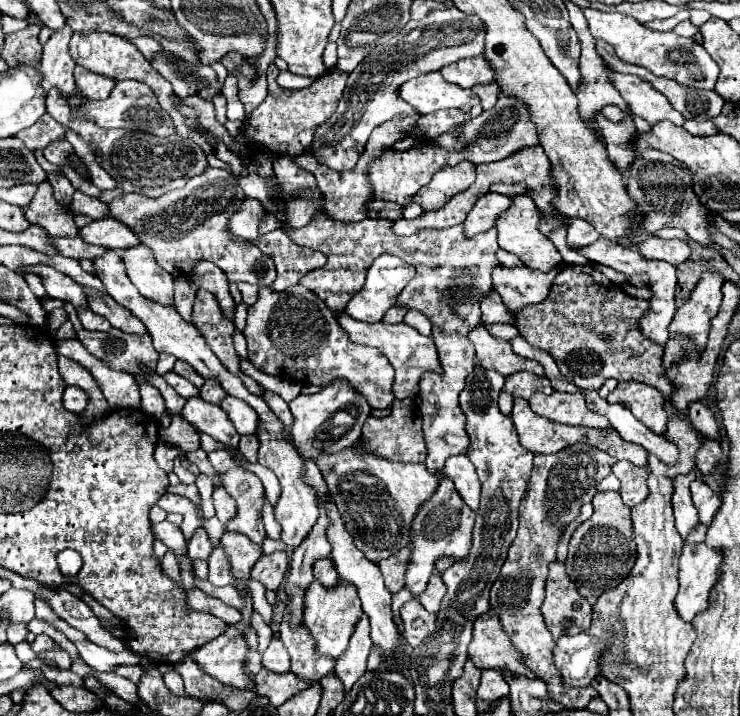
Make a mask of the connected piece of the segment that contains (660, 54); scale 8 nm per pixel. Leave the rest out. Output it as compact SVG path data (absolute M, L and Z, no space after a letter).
M591 8L583 10L583 14L587 18L591 36L611 44L615 54L623 62L643 66L651 74L671 78L671 80L679 82L681 86L703 88L703 90L715 88L719 68L717 68L715 60L705 52L705 48L699 46L697 42L693 42L691 38L681 38L681 36L675 36L673 32L661 34L661 32L647 30L637 20L633 20L631 16L625 16L625 14L605 14L605 12L597 12L597 10L591 10Z

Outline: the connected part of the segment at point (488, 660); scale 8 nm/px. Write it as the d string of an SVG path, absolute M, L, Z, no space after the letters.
M493 610L475 620L473 640L469 644L467 654L479 670L509 670L511 674L533 678L533 672L525 664L521 664L521 654L515 650L509 636L503 632L499 618Z

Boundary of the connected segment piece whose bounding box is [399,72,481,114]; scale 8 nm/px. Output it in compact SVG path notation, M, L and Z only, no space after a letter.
M429 72L425 76L413 78L405 82L399 92L399 96L415 106L419 114L429 114L443 108L461 108L463 104L477 106L481 102L473 90L445 82L439 72Z

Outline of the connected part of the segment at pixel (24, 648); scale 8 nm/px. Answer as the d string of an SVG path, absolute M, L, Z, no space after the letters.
M19 642L19 644L15 646L15 652L17 652L17 658L19 658L23 664L27 664L27 662L31 662L31 660L37 658L37 654L31 650L31 644L27 644L27 642Z

